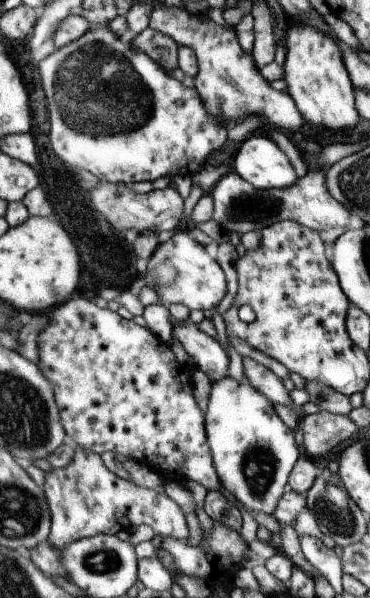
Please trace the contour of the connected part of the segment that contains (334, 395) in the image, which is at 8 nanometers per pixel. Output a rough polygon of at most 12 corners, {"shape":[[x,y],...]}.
{"shape":[[319,381],[303,390],[321,411],[349,416],[351,399]]}

